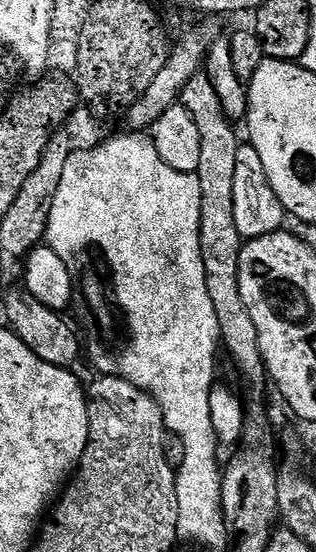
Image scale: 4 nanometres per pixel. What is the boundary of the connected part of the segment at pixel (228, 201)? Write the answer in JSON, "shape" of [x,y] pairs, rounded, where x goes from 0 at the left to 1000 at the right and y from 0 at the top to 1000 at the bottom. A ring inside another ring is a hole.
{"shape":[[[608,138],[573,167],[566,185],[617,214],[630,236],[630,322],[636,353],[636,400],[630,402],[630,446],[642,467],[642,489],[655,504],[655,533],[668,533],[668,554],[680,554],[680,576],[693,576],[696,621],[725,636],[750,674],[801,703],[845,696],[845,676],[832,641],[820,634],[820,605],[807,605],[807,583],[769,554],[769,536],[756,533],[756,460],[769,429],[744,409],[744,272],[756,248],[741,226],[680,170],[658,138]]]}

